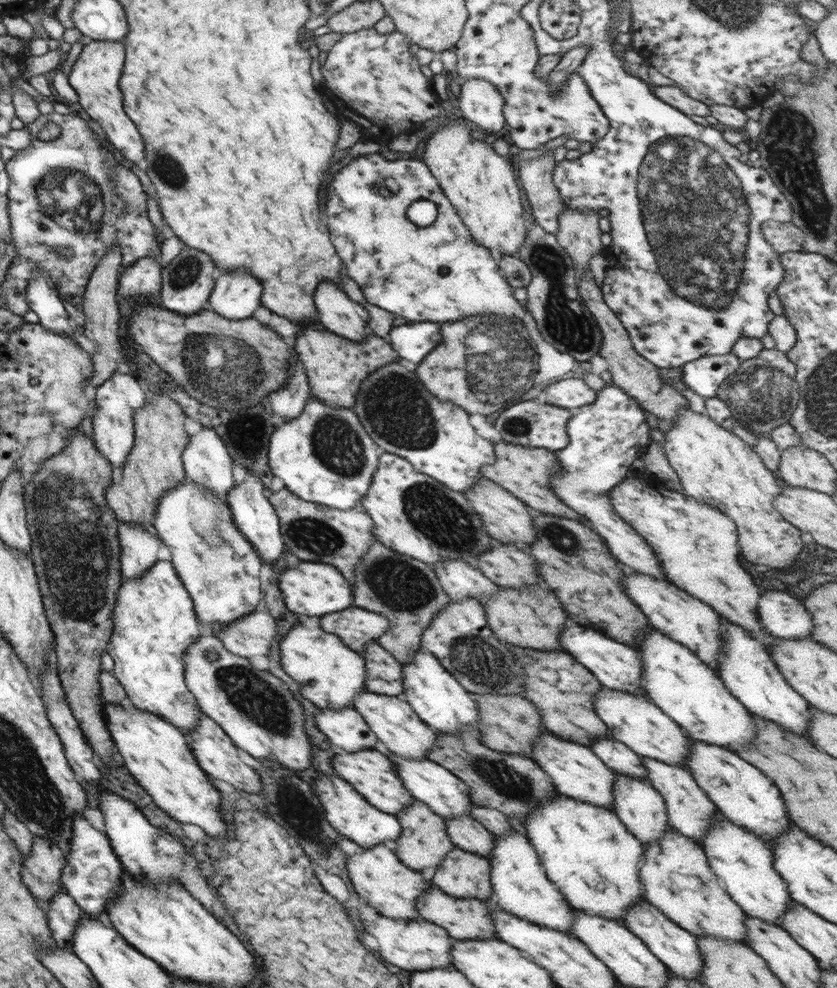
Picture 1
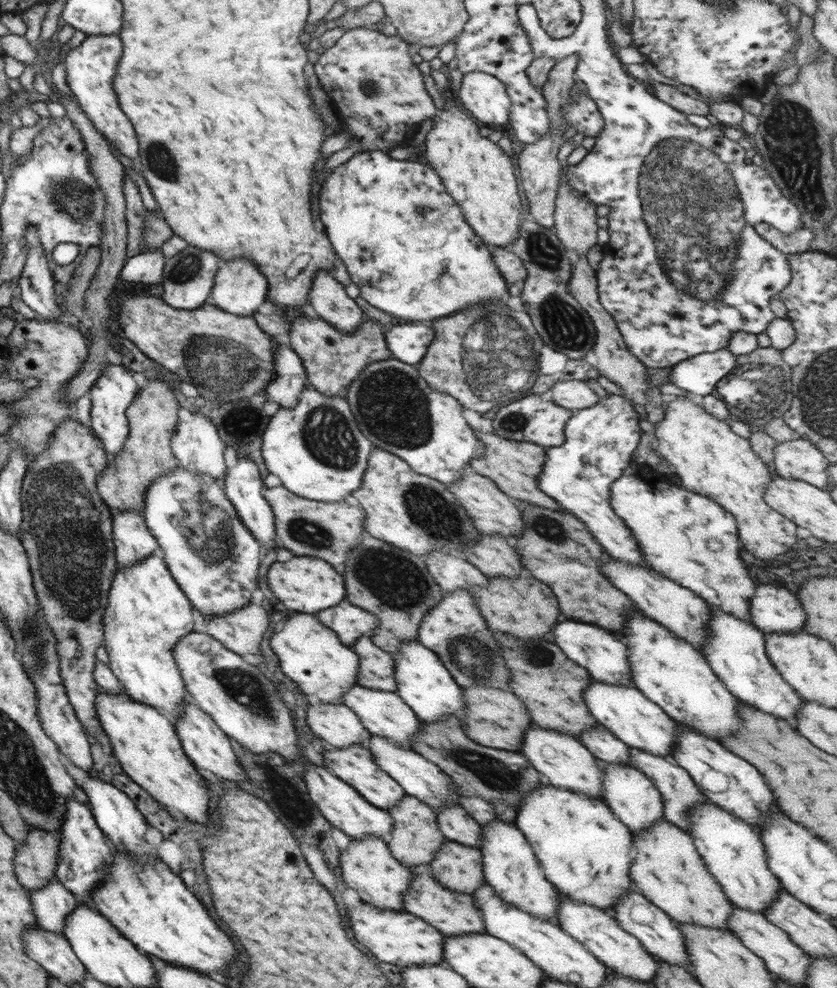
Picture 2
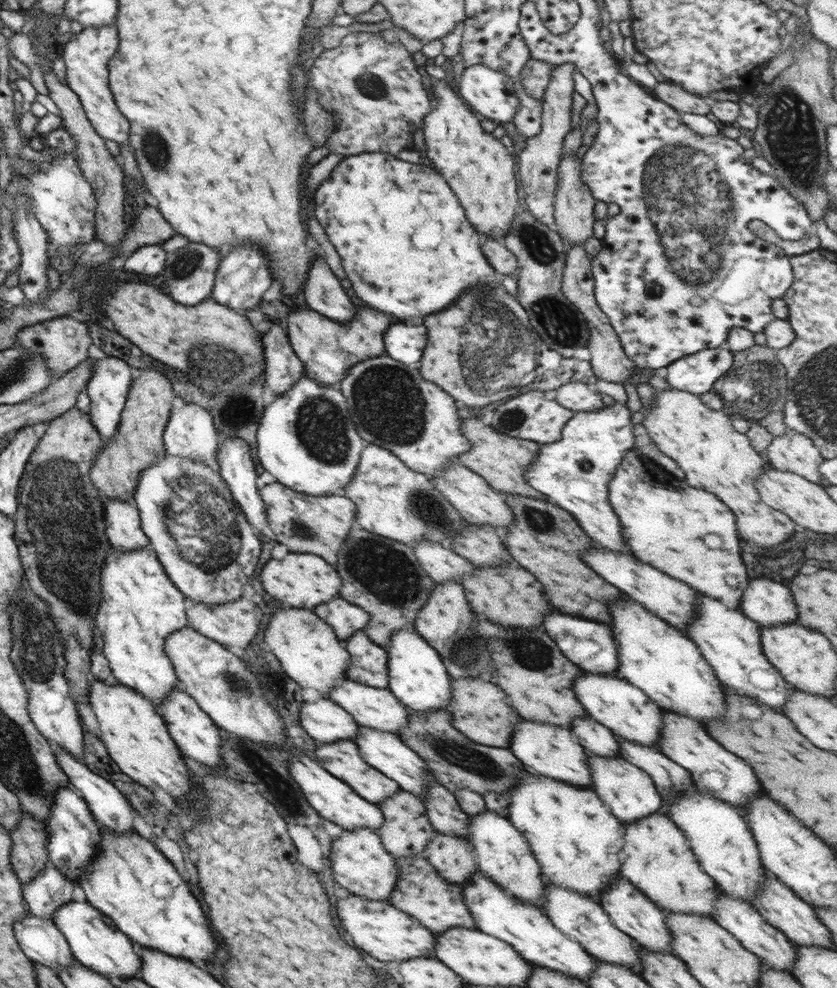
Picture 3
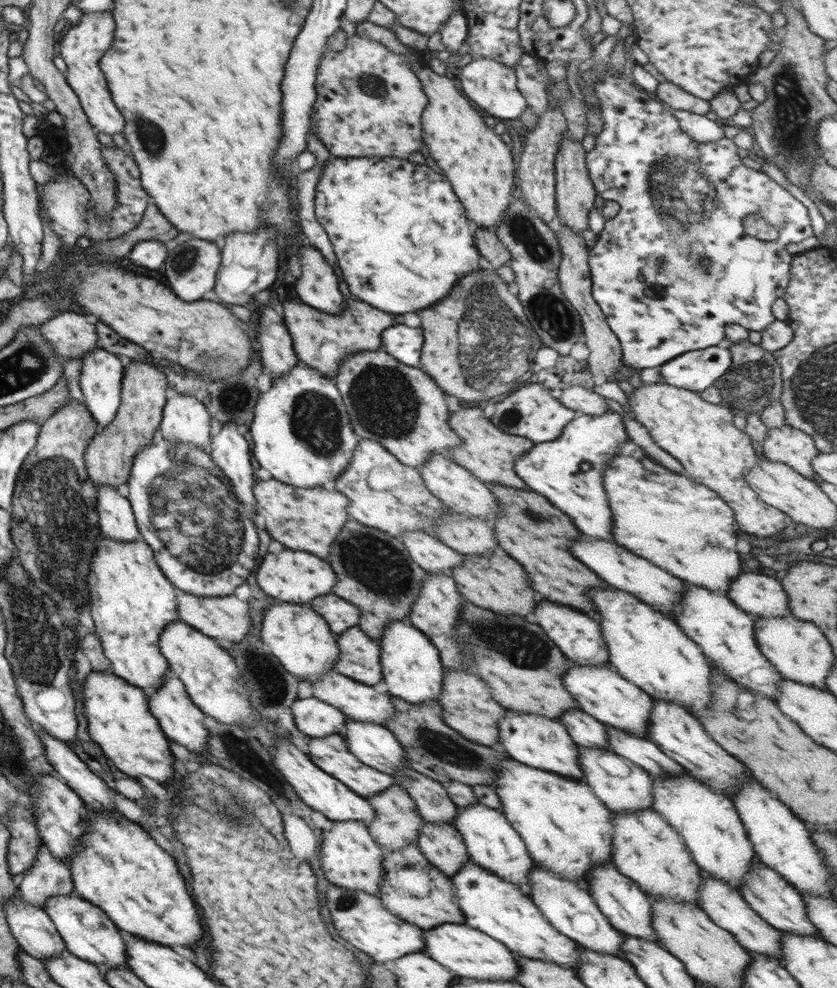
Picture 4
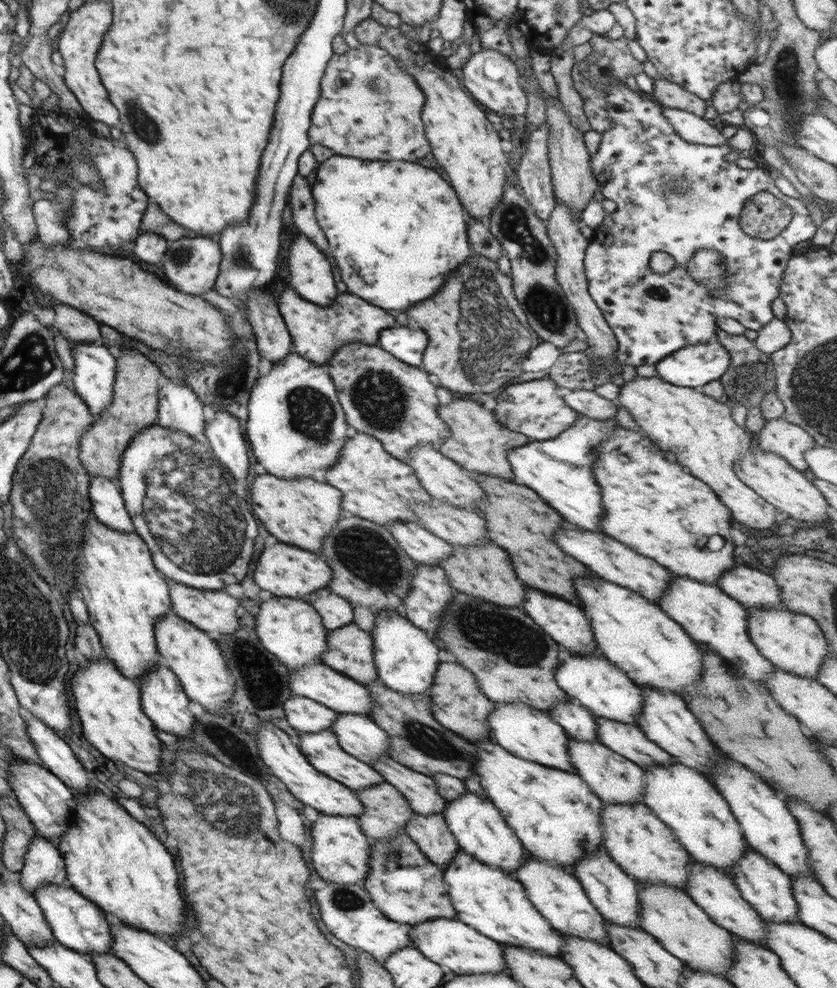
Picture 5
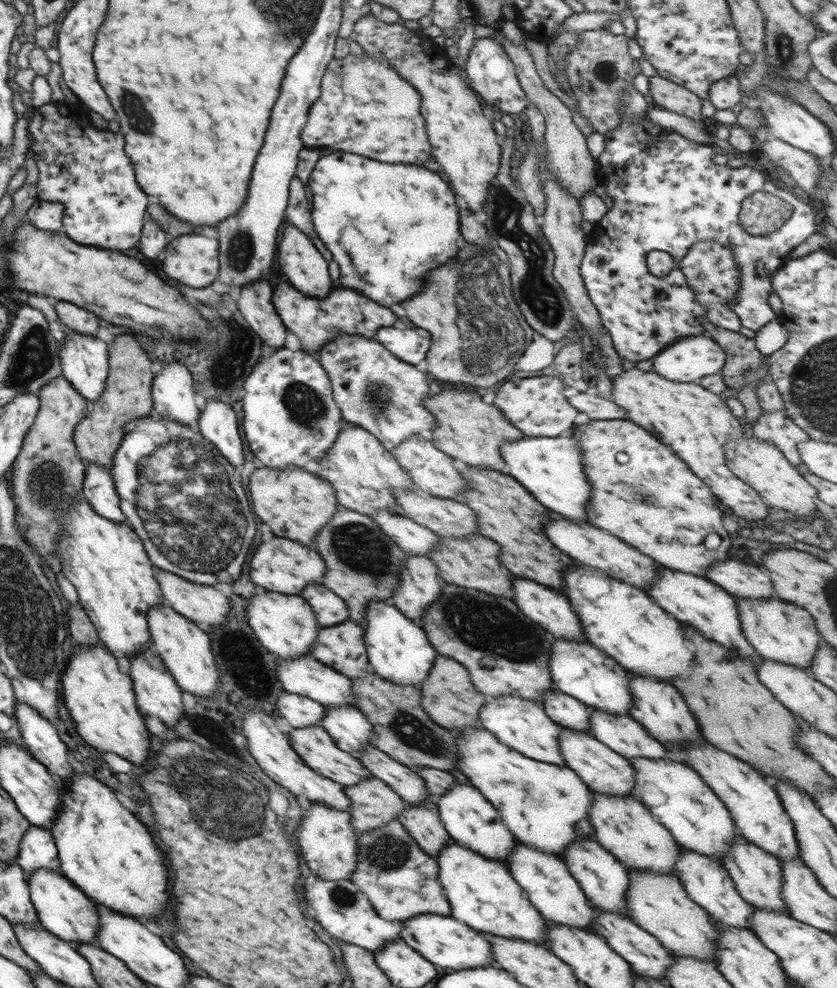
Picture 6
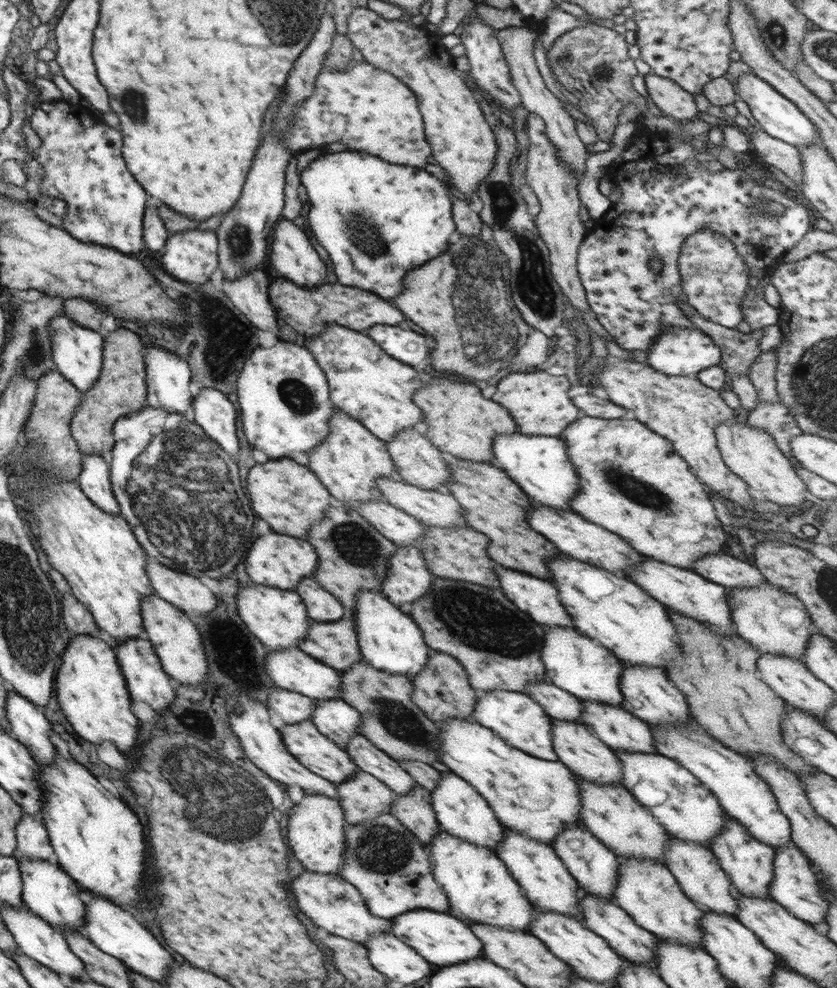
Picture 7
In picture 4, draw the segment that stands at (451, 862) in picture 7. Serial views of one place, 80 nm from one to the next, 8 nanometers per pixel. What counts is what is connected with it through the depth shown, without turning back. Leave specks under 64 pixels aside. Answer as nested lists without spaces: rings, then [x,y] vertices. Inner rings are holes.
[[[471,860],[464,863],[456,876],[452,876],[450,880],[456,888],[456,900],[468,927],[480,930],[500,941],[515,955],[530,960],[553,962],[577,970],[580,960],[578,944],[552,927],[538,907],[532,903],[532,899],[520,892],[516,884],[512,885],[494,876],[493,872]]]

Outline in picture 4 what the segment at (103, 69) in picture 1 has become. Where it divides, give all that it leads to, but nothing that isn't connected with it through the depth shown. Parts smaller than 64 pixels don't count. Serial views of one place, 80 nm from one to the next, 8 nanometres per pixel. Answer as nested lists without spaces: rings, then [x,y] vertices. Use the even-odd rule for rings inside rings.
[[[110,11],[103,13],[84,13],[80,20],[71,25],[66,35],[60,41],[60,52],[66,68],[65,79],[79,98],[83,111],[87,114],[90,124],[96,126],[104,134],[116,134],[123,132],[125,120],[122,113],[116,108],[111,92],[107,87],[107,80],[100,68],[100,60],[108,52],[112,40],[114,40],[114,20]]]

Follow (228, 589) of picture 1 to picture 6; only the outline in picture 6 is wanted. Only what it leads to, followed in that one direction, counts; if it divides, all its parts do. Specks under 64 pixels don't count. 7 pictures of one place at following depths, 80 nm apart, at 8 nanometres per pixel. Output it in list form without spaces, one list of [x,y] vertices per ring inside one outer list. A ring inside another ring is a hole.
[[[153,412],[150,416],[146,416],[146,418],[134,419],[130,424],[126,424],[124,440],[122,440],[122,444],[120,444],[113,457],[114,464],[110,474],[120,499],[120,508],[127,518],[126,522],[129,523],[133,532],[136,533],[144,544],[147,555],[154,567],[173,572],[186,580],[203,585],[212,585],[218,582],[231,583],[234,580],[238,580],[242,572],[242,566],[248,560],[248,552],[250,552],[250,546],[253,544],[252,538],[256,535],[256,516],[250,502],[246,499],[246,492],[240,480],[240,470],[234,468],[230,462],[224,459],[210,440],[206,440],[201,432],[194,432],[192,428],[176,424],[176,422],[168,422],[168,419],[164,419]]]

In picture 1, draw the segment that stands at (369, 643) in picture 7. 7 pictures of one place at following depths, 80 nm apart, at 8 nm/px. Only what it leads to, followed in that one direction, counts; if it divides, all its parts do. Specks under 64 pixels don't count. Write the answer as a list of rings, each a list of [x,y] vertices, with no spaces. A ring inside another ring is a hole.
[[[421,648],[413,654],[411,661],[402,665],[403,697],[428,726],[440,733],[459,733],[466,725],[475,726],[477,704],[474,696],[449,674],[430,651]]]

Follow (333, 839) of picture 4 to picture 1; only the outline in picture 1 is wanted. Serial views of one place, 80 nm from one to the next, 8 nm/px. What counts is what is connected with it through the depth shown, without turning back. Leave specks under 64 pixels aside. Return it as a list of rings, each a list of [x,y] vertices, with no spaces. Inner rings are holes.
[[[380,843],[365,848],[362,853],[348,856],[345,862],[350,882],[356,893],[364,898],[368,905],[379,915],[392,920],[420,920],[420,913],[416,911],[418,898],[433,886],[431,881],[425,880],[420,871],[408,868],[397,856],[391,845]]]

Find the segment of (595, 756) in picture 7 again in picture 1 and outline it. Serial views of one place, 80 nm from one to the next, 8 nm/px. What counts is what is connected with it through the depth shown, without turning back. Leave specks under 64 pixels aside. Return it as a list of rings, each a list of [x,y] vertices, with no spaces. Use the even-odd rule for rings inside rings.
[[[615,773],[613,799],[612,811],[642,844],[659,843],[659,840],[672,829],[668,822],[665,800],[649,781],[629,777],[624,773]]]

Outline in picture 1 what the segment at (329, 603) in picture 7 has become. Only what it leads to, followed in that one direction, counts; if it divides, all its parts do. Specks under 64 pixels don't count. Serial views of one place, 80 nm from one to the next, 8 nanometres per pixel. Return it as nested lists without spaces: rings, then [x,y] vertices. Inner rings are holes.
[[[353,604],[344,610],[325,614],[321,625],[325,631],[339,636],[354,652],[362,654],[368,641],[376,641],[388,630],[389,622],[380,613]]]

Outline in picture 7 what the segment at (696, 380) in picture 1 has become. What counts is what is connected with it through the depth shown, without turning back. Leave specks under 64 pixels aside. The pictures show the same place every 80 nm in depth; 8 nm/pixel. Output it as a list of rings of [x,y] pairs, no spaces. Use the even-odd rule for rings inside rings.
[[[666,327],[655,340],[647,350],[647,364],[664,374],[696,377],[698,371],[718,365],[721,359],[714,341],[696,328]]]

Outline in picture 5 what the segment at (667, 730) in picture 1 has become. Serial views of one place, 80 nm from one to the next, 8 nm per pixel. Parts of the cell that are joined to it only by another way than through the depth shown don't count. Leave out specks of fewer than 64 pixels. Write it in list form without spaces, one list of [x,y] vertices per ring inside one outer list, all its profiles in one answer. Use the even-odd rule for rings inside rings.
[[[559,645],[559,663],[555,671],[554,681],[556,684],[570,700],[575,700],[585,706],[595,717],[637,725],[637,714],[643,705],[642,690],[611,660],[596,655],[578,656]]]

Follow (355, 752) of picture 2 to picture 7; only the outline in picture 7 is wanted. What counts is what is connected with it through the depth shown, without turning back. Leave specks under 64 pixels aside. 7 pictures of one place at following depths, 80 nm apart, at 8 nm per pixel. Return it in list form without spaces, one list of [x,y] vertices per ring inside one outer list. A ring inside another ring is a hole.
[[[310,719],[296,724],[287,724],[279,730],[279,733],[288,752],[295,756],[302,766],[330,782],[340,784],[353,774],[356,774],[359,769],[352,762],[345,749],[334,744],[327,736],[324,736]]]

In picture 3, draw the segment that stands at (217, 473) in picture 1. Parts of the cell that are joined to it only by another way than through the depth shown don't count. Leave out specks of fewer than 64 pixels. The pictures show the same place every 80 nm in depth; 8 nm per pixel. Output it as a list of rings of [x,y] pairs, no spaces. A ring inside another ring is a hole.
[[[174,398],[172,414],[164,430],[164,447],[168,455],[188,458],[192,462],[202,462],[206,466],[217,467],[217,452],[220,443],[217,440],[217,429],[214,427],[213,417],[202,406]]]

